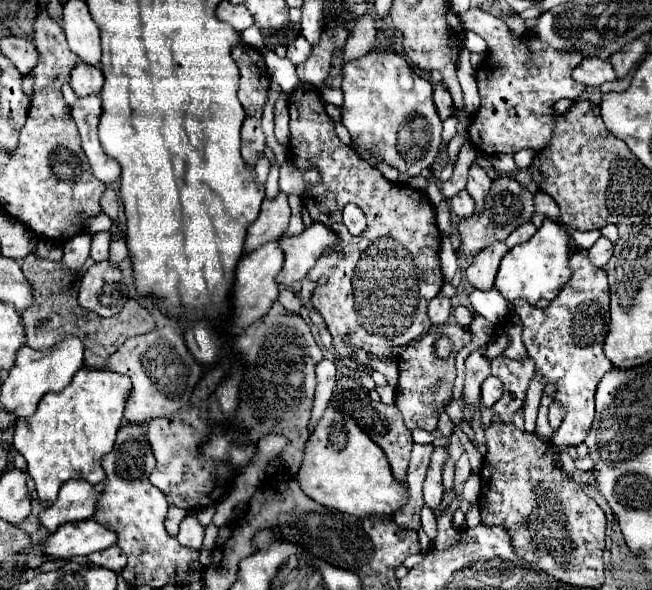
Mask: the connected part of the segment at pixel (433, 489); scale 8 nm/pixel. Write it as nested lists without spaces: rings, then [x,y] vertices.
[[[440,446],[432,452],[432,462],[426,474],[426,482],[424,482],[424,502],[434,510],[444,494],[444,486],[442,486],[442,464],[446,460],[446,450]]]

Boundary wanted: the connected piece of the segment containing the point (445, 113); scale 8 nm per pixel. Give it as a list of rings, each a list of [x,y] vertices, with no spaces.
[[[442,84],[434,86],[434,106],[436,106],[436,112],[438,112],[440,120],[446,120],[454,112],[452,96],[450,96],[450,92]]]

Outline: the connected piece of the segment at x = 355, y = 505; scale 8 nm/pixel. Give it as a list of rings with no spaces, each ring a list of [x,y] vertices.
[[[332,402],[304,446],[296,480],[318,504],[352,516],[392,516],[406,502],[406,482],[394,480],[382,448]]]

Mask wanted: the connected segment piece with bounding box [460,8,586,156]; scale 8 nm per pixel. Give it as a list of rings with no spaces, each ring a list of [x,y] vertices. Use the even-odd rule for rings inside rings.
[[[470,8],[460,14],[462,28],[480,34],[488,44],[488,56],[476,70],[476,82],[480,92],[480,108],[468,126],[470,144],[490,156],[514,154],[518,150],[542,150],[552,136],[554,114],[552,106],[560,98],[576,100],[586,90],[584,84],[572,80],[572,68],[582,62],[580,52],[558,52],[550,44],[536,40],[534,36],[514,38],[502,18]]]

